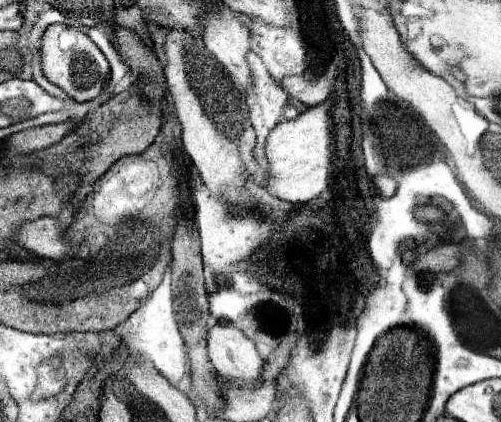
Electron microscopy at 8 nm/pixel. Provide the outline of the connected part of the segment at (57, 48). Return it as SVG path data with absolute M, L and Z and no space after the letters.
M63 23L49 25L41 39L41 71L57 87L75 101L91 101L99 97L109 79L109 65L97 45L77 27Z

